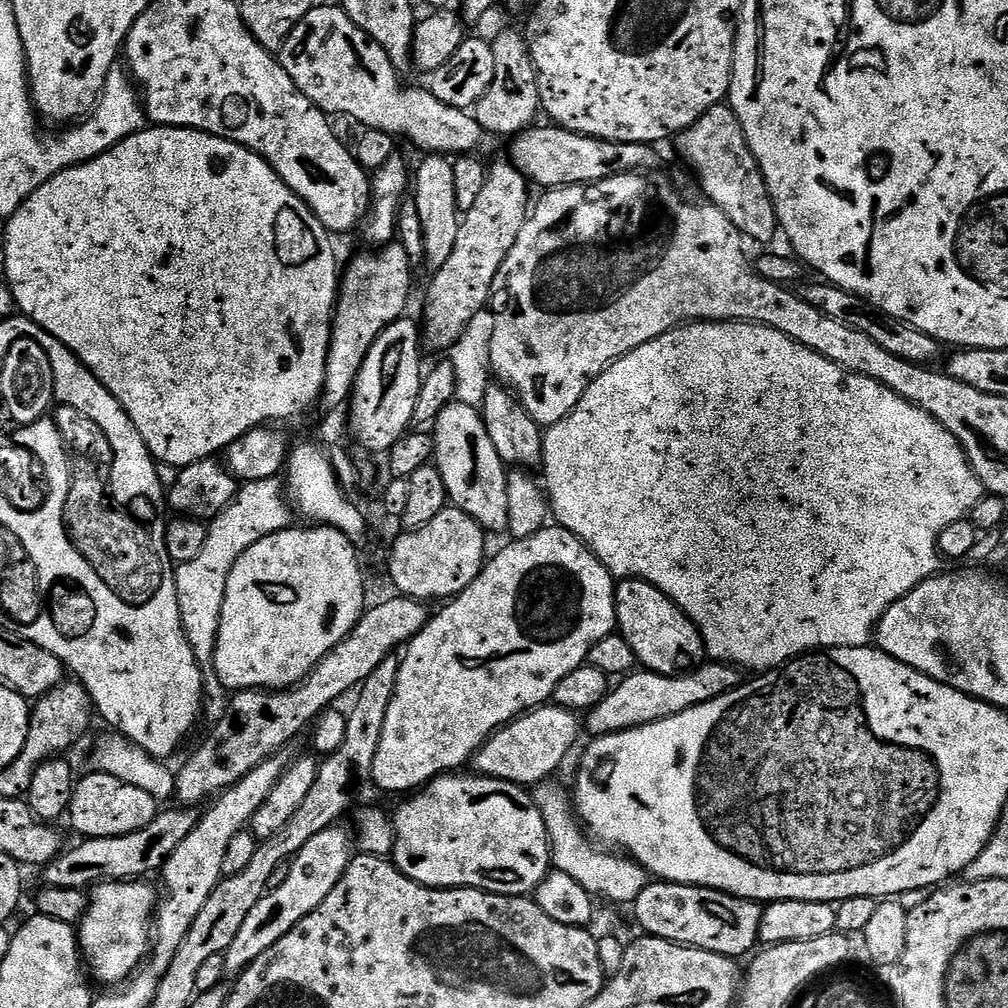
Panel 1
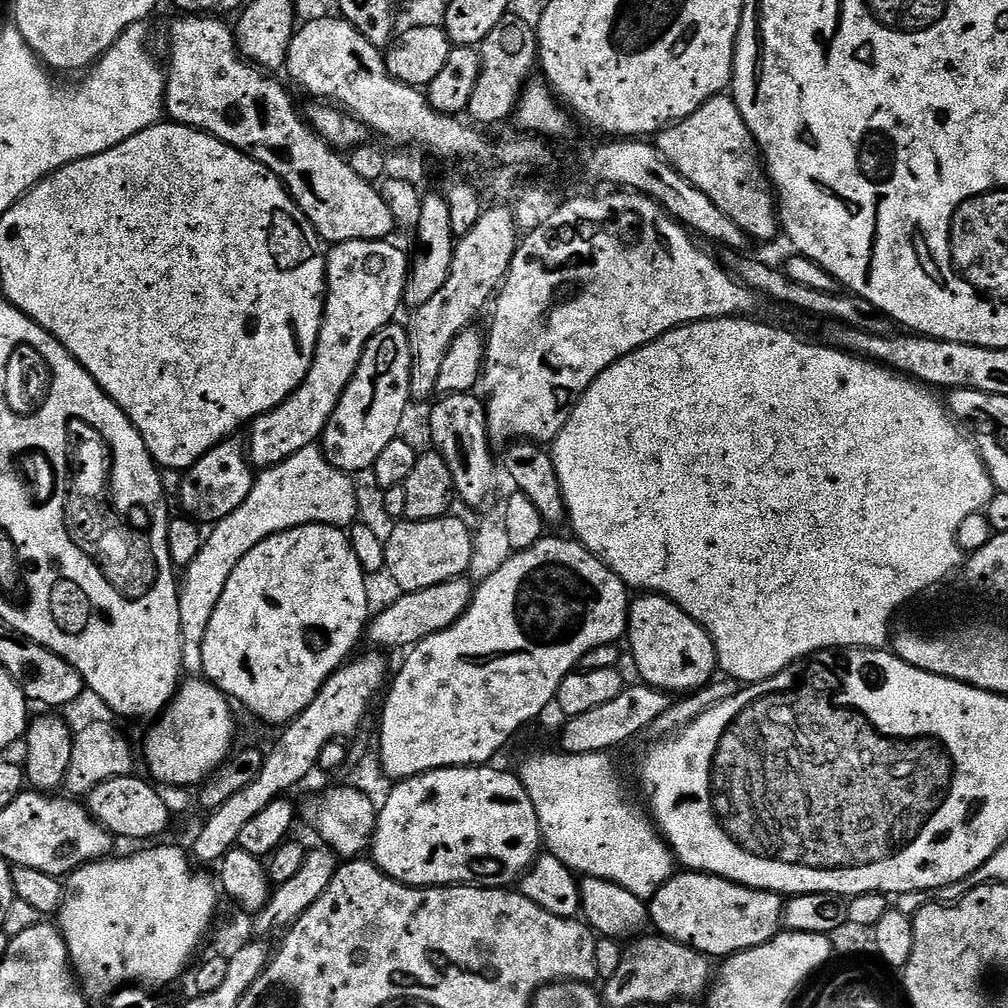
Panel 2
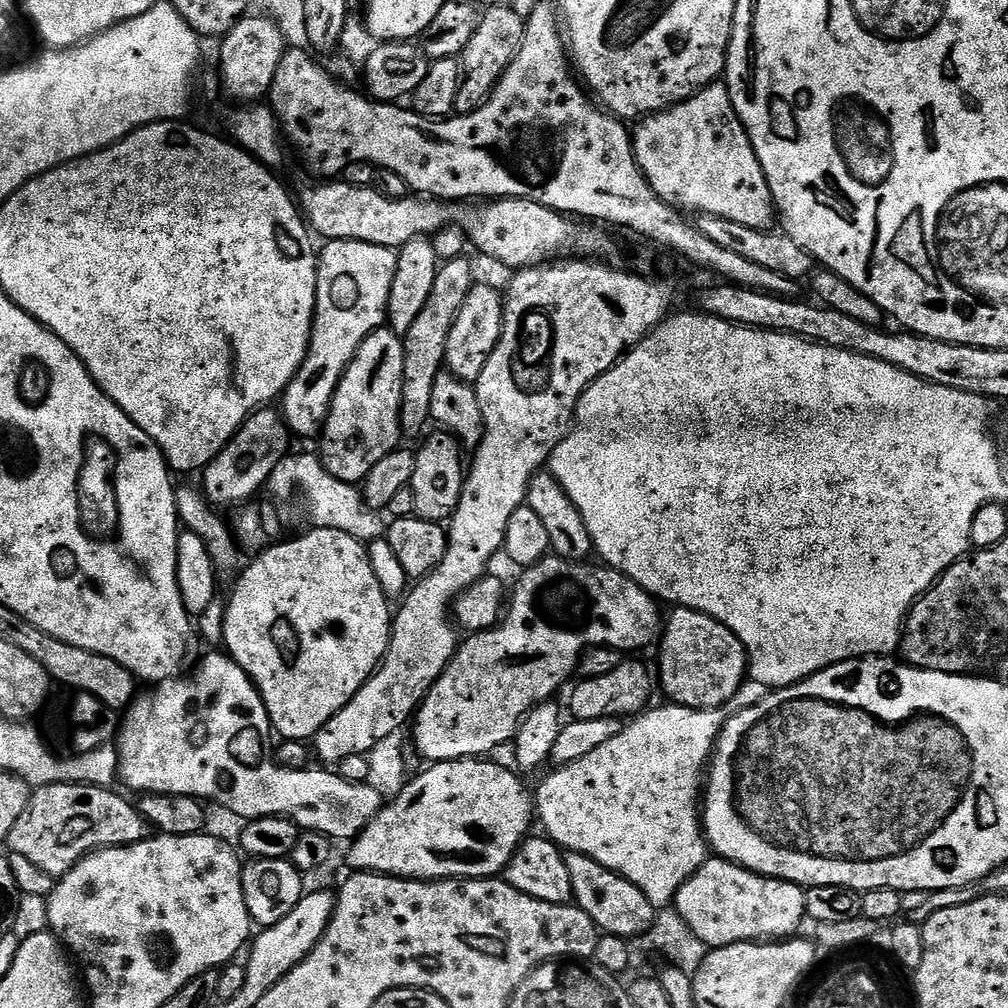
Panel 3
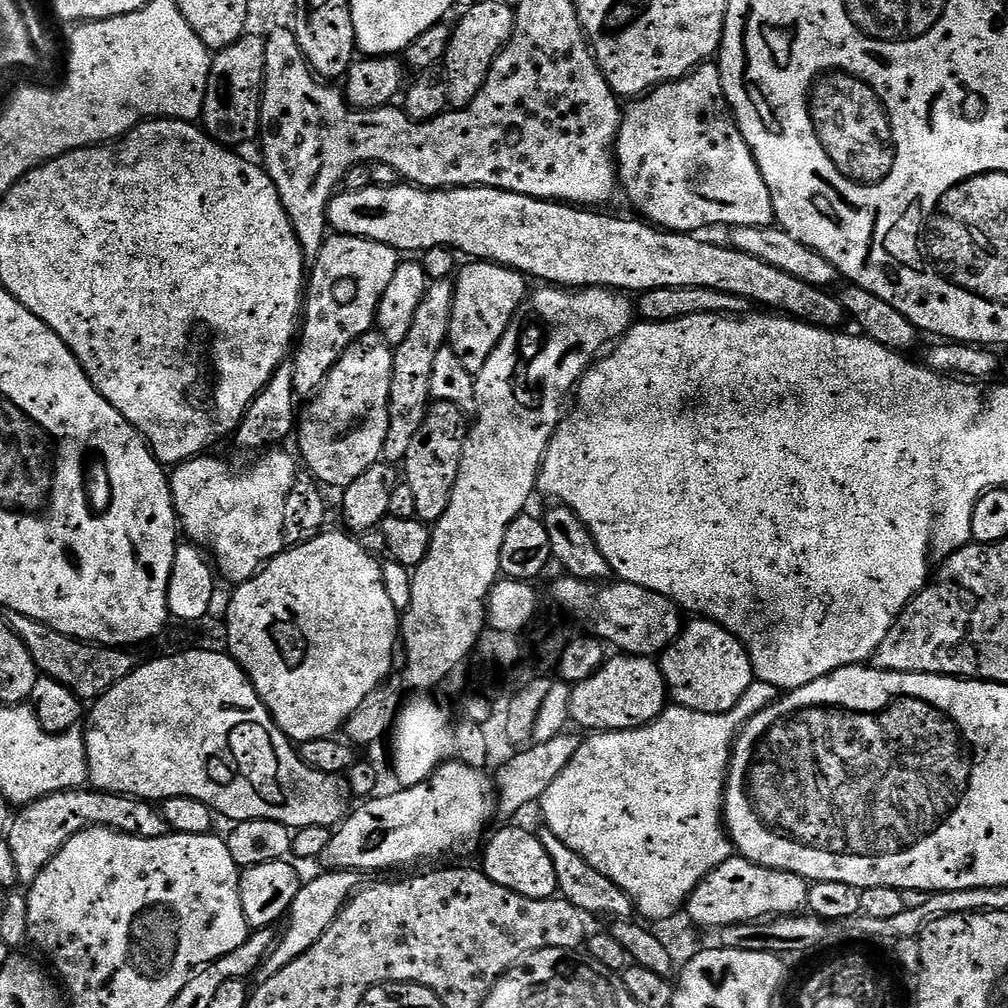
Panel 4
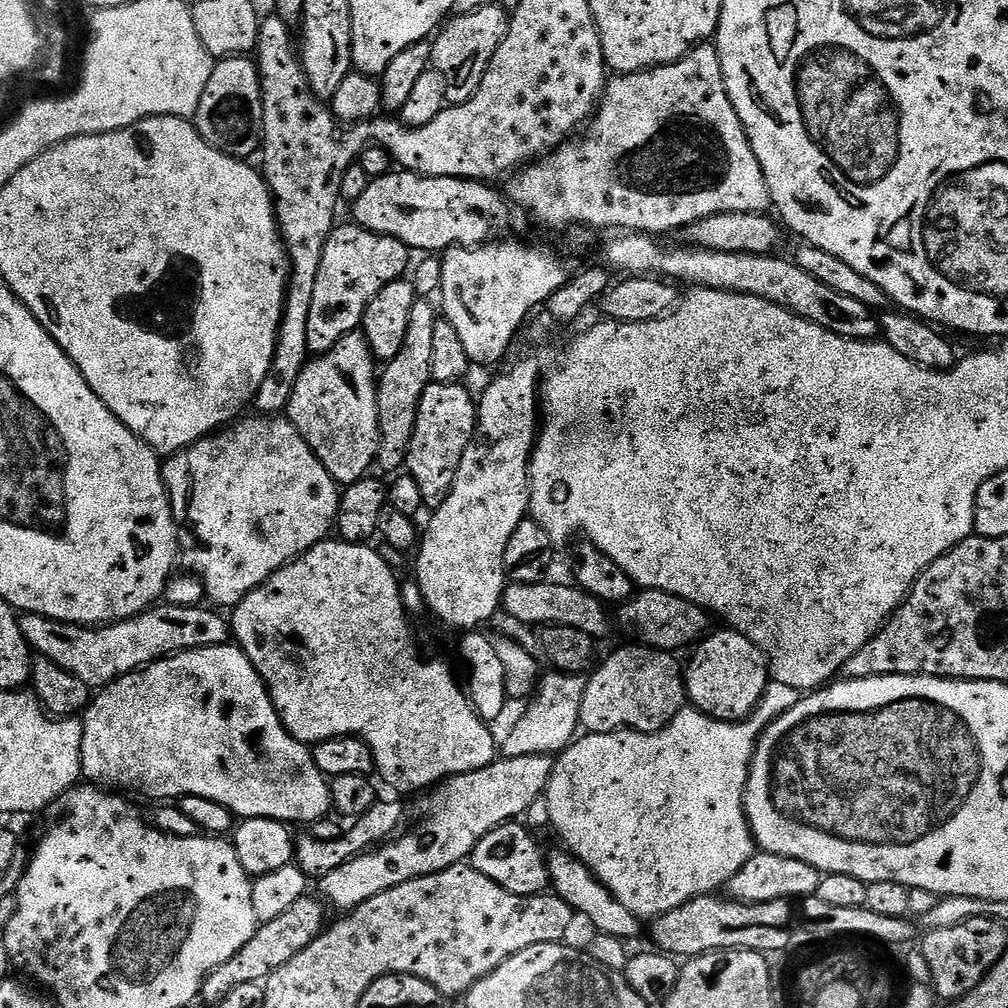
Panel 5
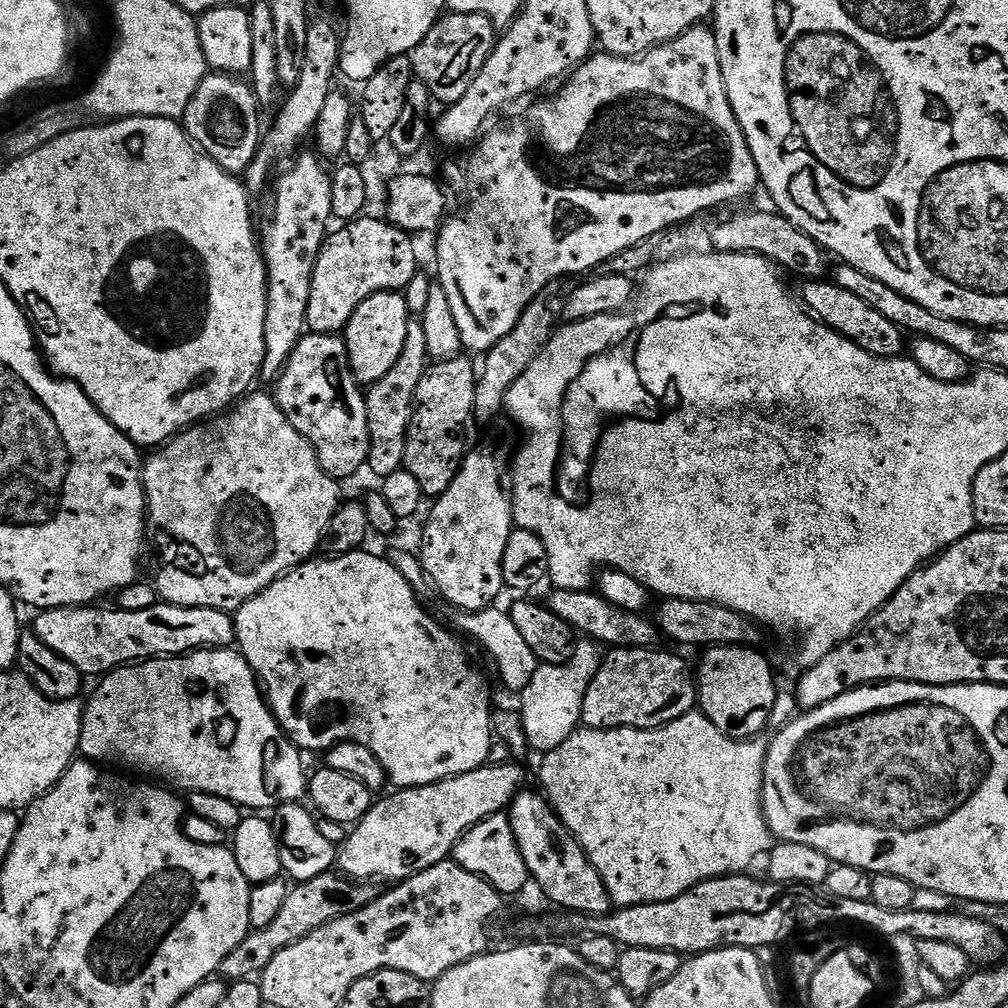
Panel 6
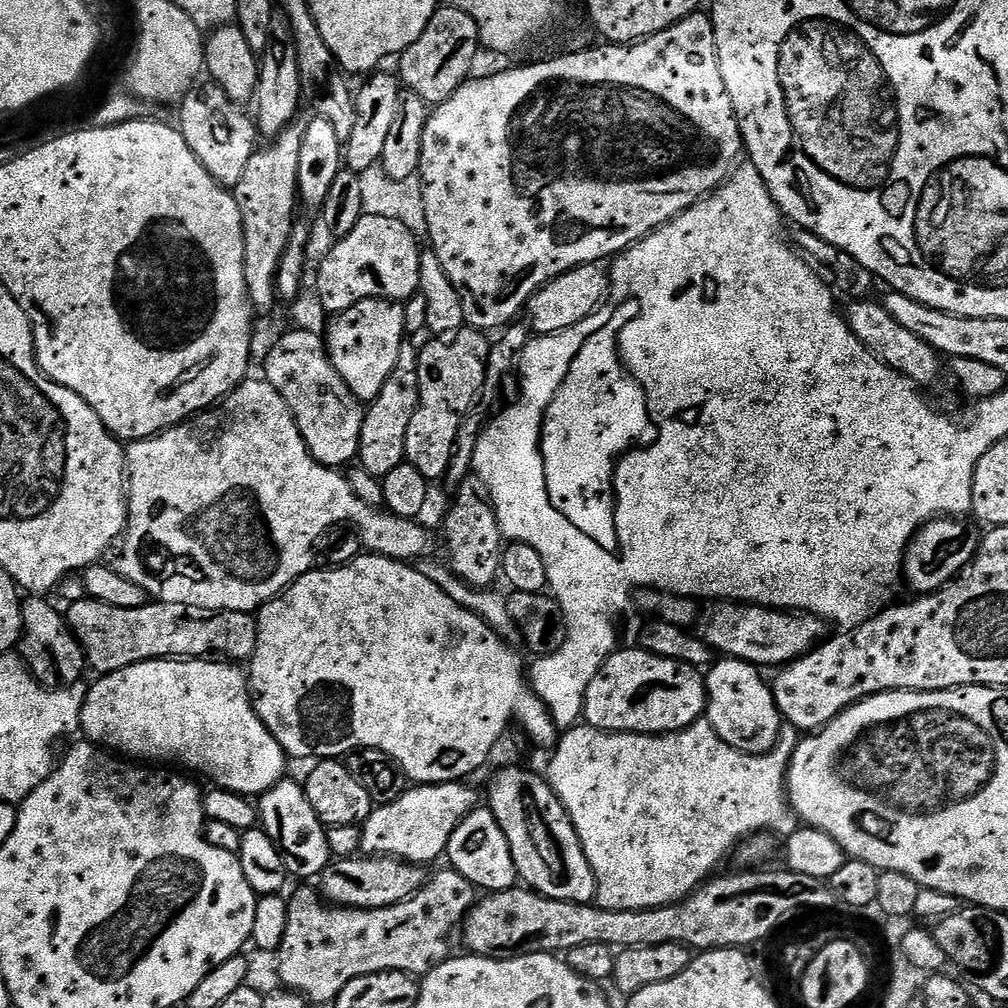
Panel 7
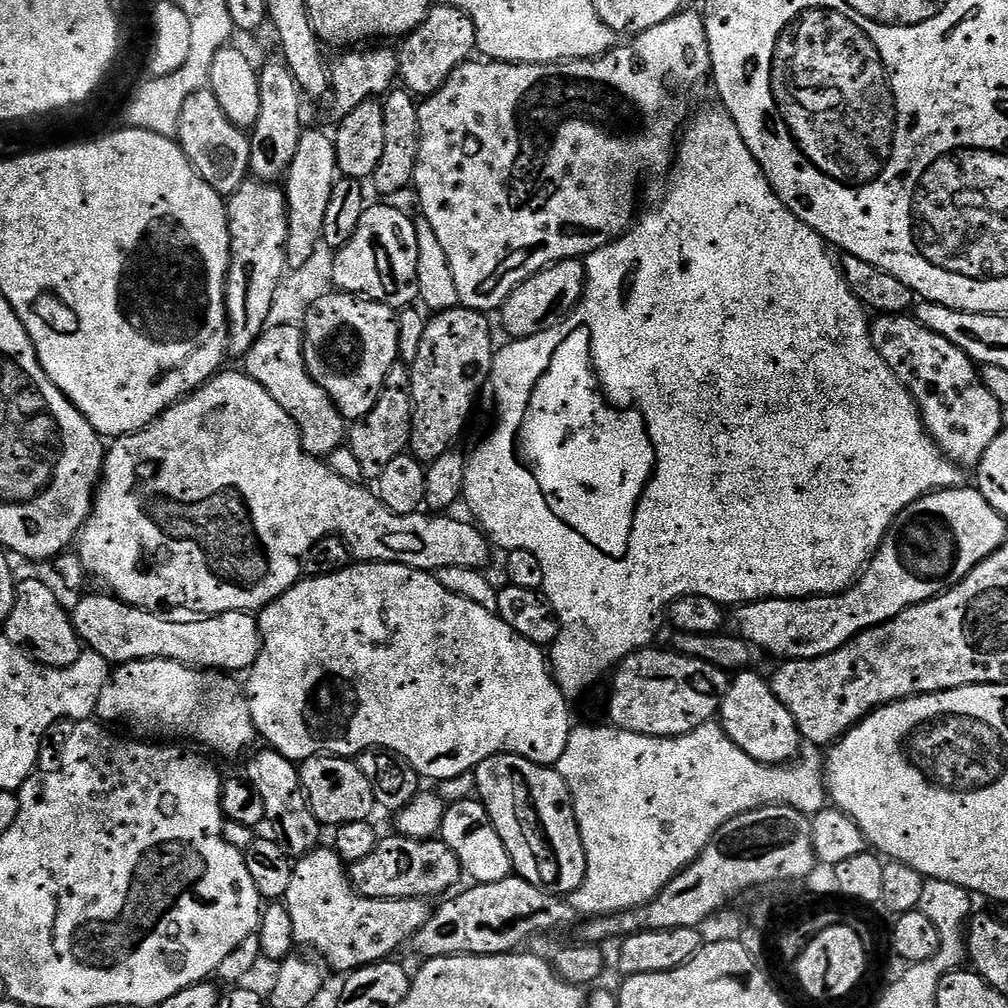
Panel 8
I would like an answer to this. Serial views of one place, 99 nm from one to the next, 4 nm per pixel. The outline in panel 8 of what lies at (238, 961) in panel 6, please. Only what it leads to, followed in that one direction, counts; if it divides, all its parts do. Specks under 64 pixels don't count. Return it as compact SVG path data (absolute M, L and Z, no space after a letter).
M391 835L385 840L383 837L362 862L354 862L348 868L352 885L361 896L370 900L428 900L451 893L451 888L462 880L458 858L443 840L412 840L408 836Z

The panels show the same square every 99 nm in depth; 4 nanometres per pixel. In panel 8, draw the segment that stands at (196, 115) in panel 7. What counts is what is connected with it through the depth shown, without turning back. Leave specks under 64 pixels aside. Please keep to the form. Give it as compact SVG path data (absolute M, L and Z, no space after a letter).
M203 88L202 90L198 90L194 94L190 94L190 99L182 105L182 118L178 118L178 130L176 131L176 136L178 137L178 143L180 145L180 149L184 151L186 154L186 158L192 163L194 166L194 170L200 175L201 178L207 182L211 186L213 190L218 193L218 195L222 197L230 197L235 194L238 190L238 186L242 186L245 180L249 179L250 176L250 136L247 131L243 128L239 128L238 126L234 126L234 122L230 122L230 118L226 118L225 112L222 111L222 105L219 104L218 98L215 96L213 92L211 92L208 88Z

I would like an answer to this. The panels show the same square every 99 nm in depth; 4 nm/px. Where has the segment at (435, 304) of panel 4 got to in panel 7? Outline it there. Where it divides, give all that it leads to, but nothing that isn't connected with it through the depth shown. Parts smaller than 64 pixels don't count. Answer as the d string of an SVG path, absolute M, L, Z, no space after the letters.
M406 342L398 350L398 362L386 378L386 386L367 405L362 422L360 439L359 467L366 469L371 476L384 477L394 470L394 466L405 463L406 430L410 430L410 418L414 418L420 407L420 387L418 386L418 362L420 354L417 345Z

